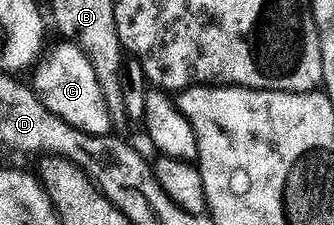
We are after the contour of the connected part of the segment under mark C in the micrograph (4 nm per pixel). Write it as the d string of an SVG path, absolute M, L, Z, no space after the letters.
M71 44L60 45L64 46L56 46L52 51L49 49L48 59L46 54L43 61L35 67L35 70L37 69L36 82L34 81L36 94L42 100L44 107L54 116L66 120L66 124L87 134L109 137L113 133L110 112L106 112L102 88L98 84L98 76L94 76L94 68L90 60L78 47Z

